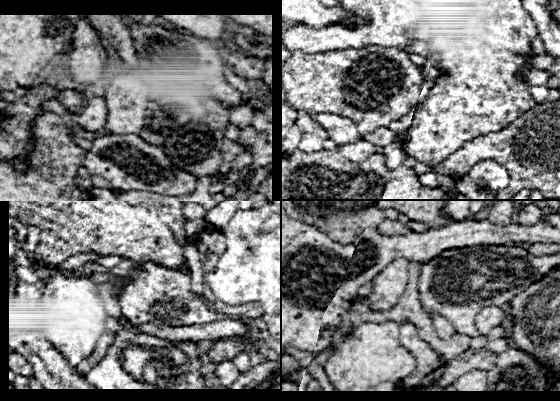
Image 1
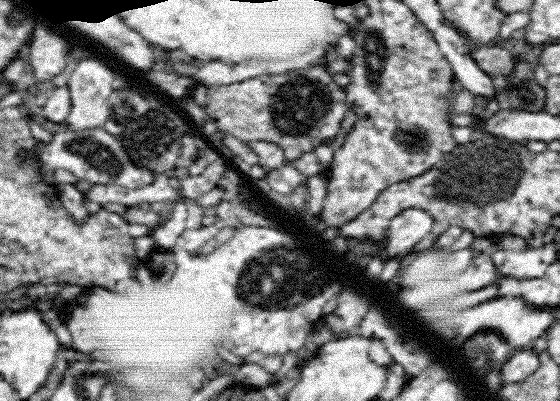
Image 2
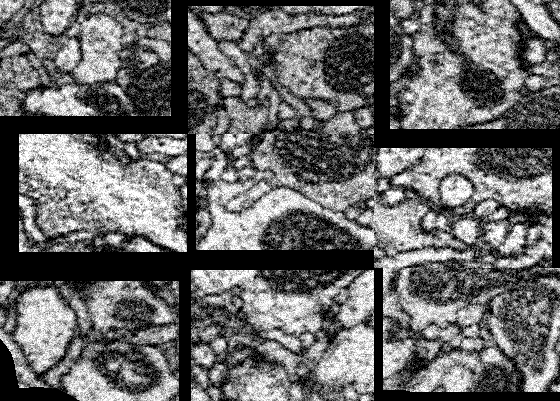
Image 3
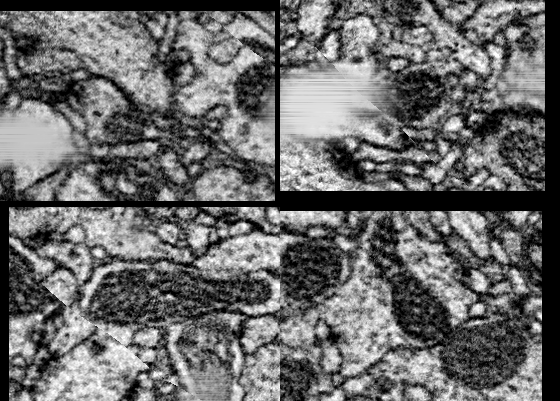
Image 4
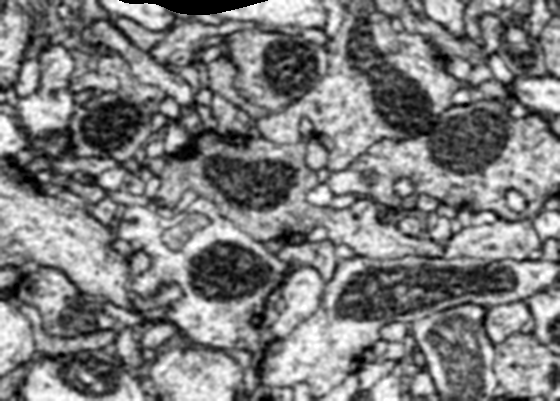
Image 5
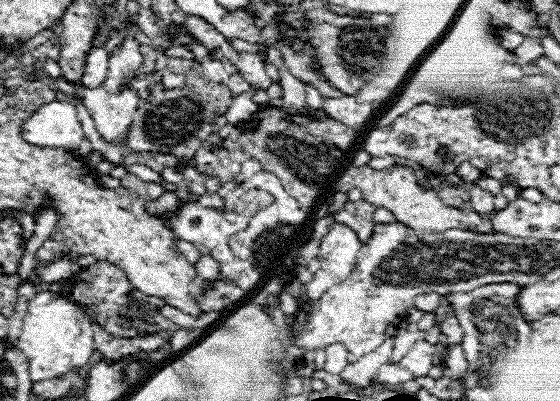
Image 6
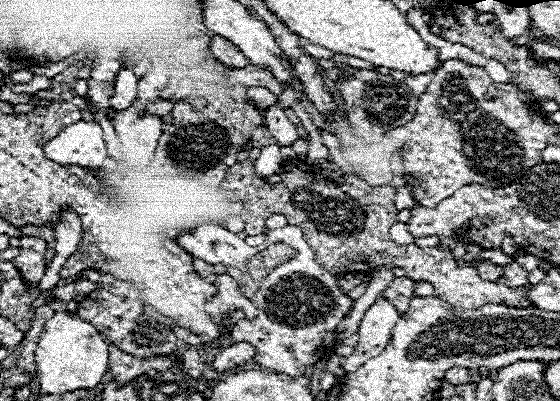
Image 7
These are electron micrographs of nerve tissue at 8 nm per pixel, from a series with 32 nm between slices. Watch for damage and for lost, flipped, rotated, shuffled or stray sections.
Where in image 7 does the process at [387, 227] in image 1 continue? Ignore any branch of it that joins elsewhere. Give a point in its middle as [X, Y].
[401, 291]

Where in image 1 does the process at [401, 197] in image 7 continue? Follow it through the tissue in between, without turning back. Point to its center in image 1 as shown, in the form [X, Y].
[394, 156]

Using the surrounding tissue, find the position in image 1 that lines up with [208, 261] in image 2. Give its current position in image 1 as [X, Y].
[256, 247]

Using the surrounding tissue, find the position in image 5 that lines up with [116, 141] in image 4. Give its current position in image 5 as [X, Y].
[73, 332]

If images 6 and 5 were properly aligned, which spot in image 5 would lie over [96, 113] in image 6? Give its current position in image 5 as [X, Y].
[31, 121]

